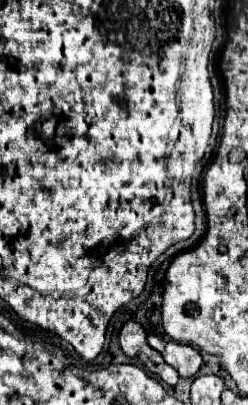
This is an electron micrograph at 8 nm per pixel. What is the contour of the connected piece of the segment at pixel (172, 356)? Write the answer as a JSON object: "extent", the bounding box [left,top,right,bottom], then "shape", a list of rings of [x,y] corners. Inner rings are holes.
{"extent":[147,335,203,377],"shape":[[[149,335],[147,343],[153,349],[157,349],[163,355],[165,363],[175,367],[181,377],[193,377],[203,363],[201,353],[191,345],[183,345],[183,343],[177,343],[177,341],[167,341],[167,339],[157,337],[157,335]]]}

